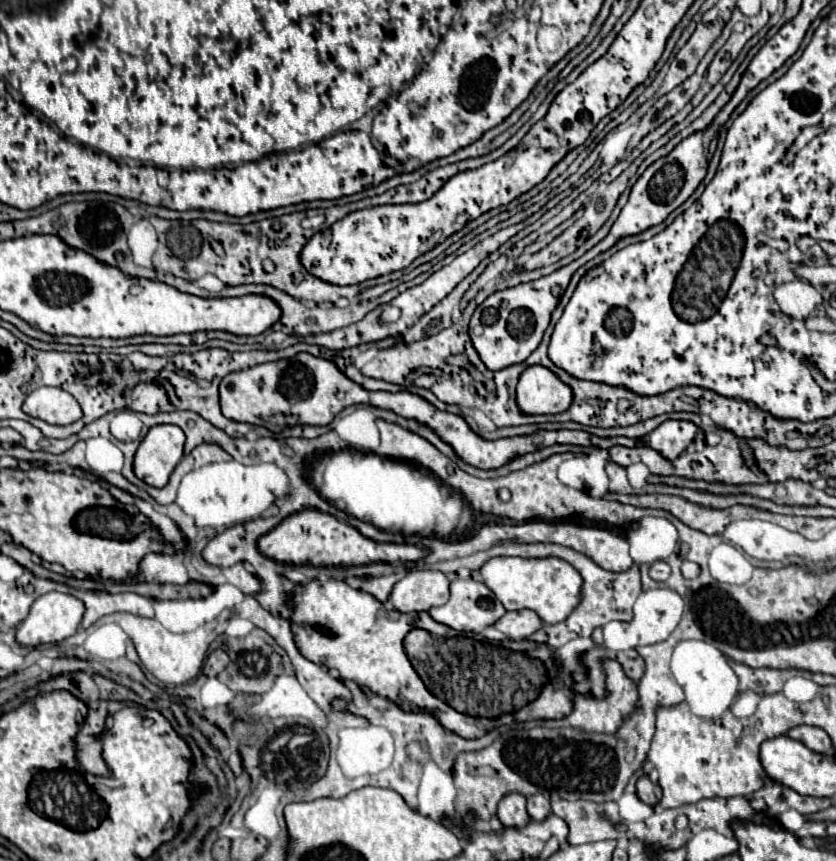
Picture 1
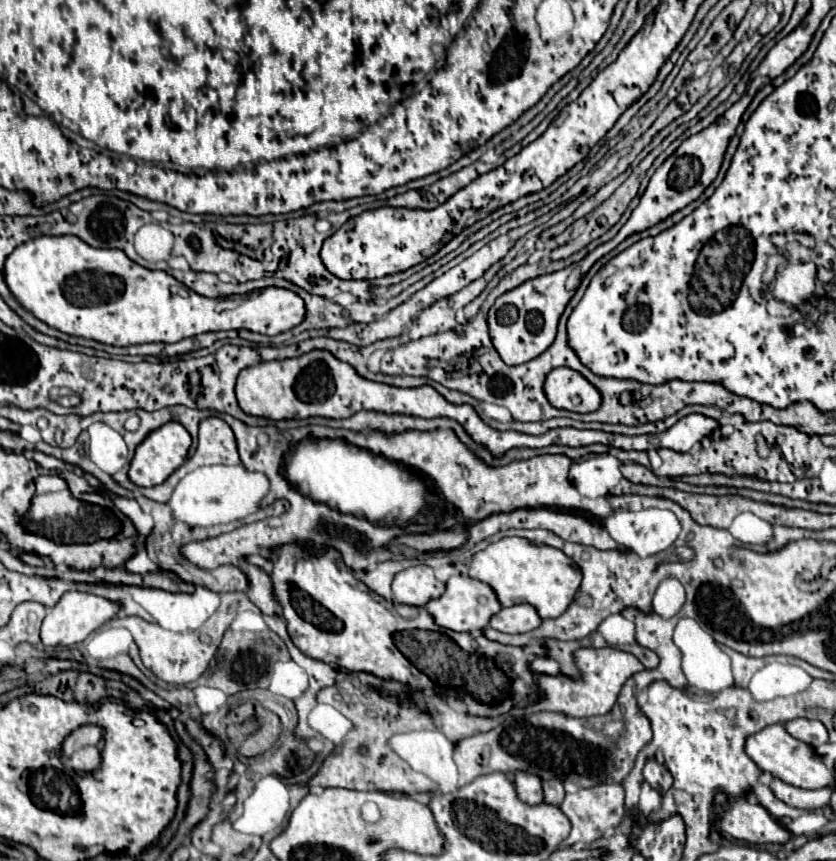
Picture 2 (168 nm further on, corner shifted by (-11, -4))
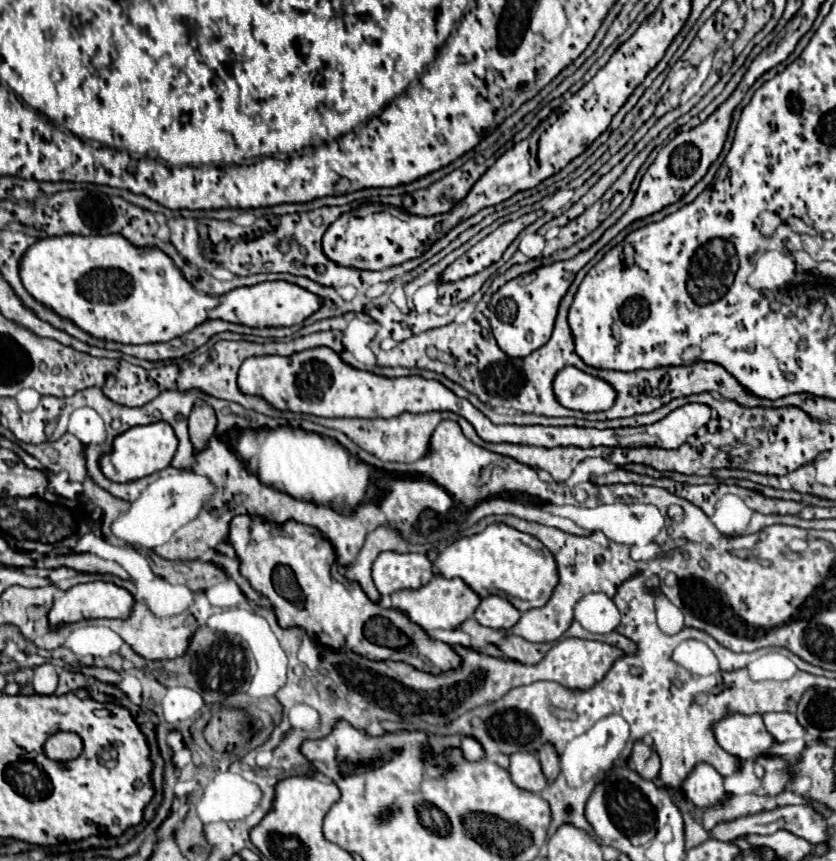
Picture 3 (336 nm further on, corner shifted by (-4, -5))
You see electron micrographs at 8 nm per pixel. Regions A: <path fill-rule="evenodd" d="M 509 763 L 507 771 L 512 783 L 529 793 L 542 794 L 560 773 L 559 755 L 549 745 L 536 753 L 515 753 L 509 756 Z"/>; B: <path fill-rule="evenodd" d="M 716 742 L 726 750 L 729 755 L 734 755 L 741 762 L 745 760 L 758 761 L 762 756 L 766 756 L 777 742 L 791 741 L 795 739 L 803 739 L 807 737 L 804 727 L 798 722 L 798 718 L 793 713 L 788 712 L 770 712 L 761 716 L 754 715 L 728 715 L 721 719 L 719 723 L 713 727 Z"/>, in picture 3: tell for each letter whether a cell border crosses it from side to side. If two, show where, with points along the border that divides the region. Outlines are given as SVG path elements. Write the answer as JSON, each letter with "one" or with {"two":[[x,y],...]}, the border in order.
{"A":{"two":[[536,753],[541,773],[548,783]]},"B":{"two":[[763,716],[763,725],[777,741]]}}

